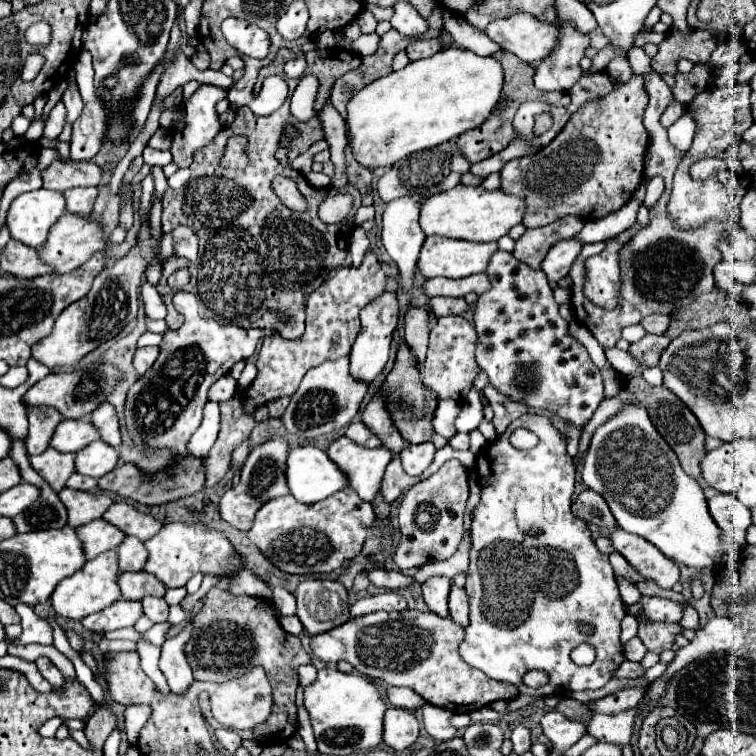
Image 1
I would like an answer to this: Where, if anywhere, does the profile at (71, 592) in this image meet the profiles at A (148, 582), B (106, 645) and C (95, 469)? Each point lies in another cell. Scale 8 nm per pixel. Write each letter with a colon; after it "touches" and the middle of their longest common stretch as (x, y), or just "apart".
A: touches (118, 585)
B: apart
C: apart

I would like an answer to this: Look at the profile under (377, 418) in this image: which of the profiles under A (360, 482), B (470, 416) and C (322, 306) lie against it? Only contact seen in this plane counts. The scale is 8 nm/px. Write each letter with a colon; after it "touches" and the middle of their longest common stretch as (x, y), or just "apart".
A: touches (386, 448)
B: apart
C: apart

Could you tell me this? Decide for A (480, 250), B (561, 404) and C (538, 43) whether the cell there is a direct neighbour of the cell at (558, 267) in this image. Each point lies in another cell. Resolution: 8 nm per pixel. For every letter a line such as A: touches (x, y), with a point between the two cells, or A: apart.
A: apart
B: touches (544, 274)
C: apart

